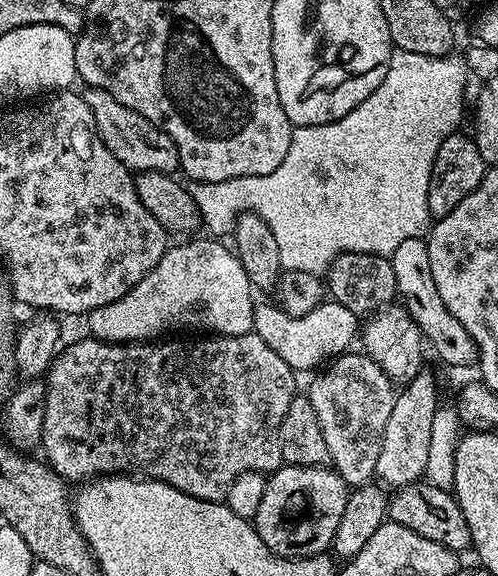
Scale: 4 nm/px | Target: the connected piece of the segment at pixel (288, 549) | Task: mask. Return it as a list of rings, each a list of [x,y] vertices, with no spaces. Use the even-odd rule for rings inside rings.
[[[287,465],[268,474],[253,528],[259,539],[281,557],[319,557],[332,546],[347,506],[350,486],[336,469],[315,465]]]

